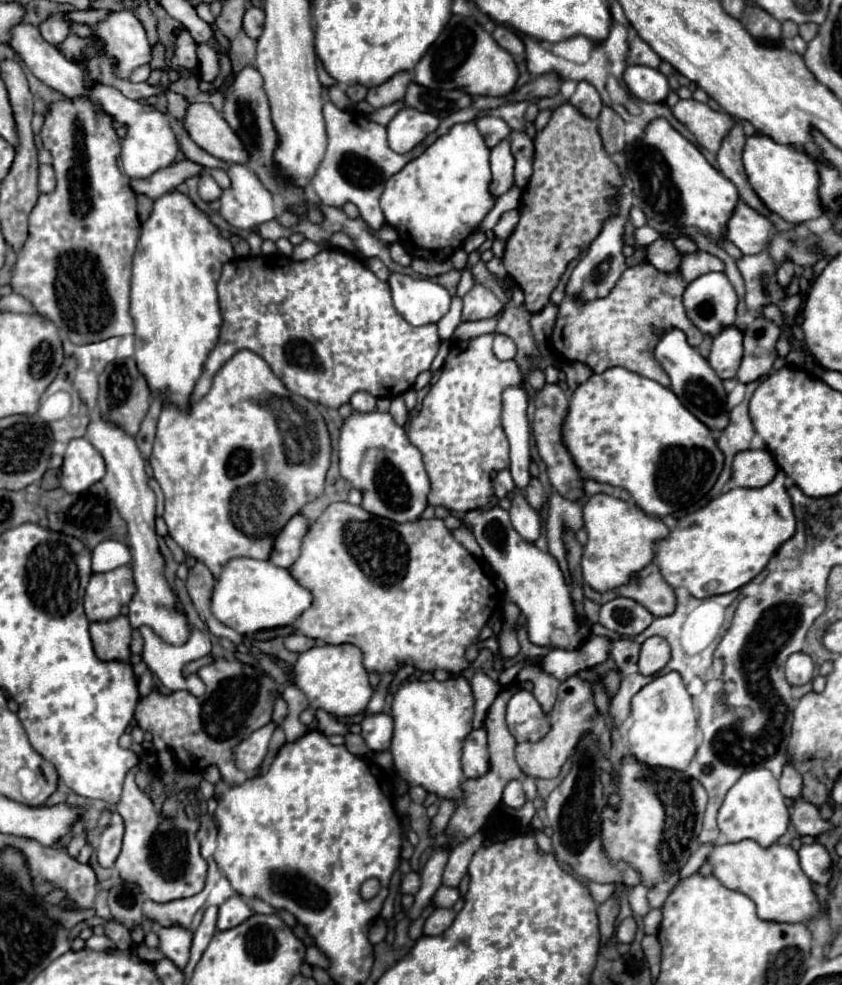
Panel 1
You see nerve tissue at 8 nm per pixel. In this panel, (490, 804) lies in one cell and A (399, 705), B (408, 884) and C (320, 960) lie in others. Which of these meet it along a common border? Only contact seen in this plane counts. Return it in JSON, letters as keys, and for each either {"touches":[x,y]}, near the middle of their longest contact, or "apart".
{"A":{"touches":[461,790]},"B":"apart","C":"apart"}

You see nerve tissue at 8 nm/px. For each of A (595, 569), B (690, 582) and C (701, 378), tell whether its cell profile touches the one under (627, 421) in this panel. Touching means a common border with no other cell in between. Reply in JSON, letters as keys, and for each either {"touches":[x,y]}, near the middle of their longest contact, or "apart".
{"A":{"touches":[648,514]},"B":{"touches":[687,512]},"C":{"touches":[689,410]}}

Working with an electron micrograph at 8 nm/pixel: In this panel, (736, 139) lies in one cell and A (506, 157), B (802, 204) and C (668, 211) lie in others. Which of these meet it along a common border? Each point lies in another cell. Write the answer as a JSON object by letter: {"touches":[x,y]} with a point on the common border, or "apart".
{"A":"apart","B":{"touches":[748,179]},"C":{"touches":[730,180]}}

